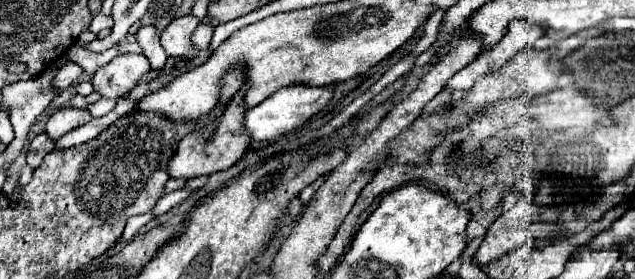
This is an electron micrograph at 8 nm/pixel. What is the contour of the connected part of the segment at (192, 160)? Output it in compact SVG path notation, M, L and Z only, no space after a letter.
M238 91L230 103L224 107L222 115L216 117L216 129L212 131L212 137L204 139L202 137L202 131L196 129L194 133L188 133L178 149L176 149L176 155L172 155L170 163L168 163L168 175L172 179L192 179L192 177L200 177L200 175L212 175L212 173L218 173L218 171L224 171L228 167L232 167L248 149L250 145L250 137L244 133L244 127L242 127L242 121L244 121L244 109L240 107L242 105L242 97L244 97L244 91Z

